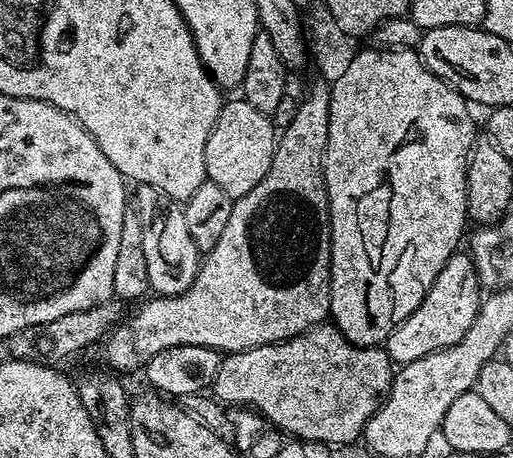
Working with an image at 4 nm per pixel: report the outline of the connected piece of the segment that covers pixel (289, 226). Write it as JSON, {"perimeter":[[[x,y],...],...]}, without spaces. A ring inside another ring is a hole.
{"perimeter":[[[317,81],[310,87],[310,92],[303,98],[296,109],[296,117],[292,117],[292,125],[281,128],[274,144],[274,156],[268,173],[264,173],[264,181],[252,189],[244,197],[234,200],[232,217],[228,217],[228,226],[220,241],[211,251],[205,252],[204,258],[199,262],[198,272],[194,283],[184,293],[171,295],[169,297],[150,297],[139,302],[134,312],[129,312],[128,318],[119,323],[104,339],[106,345],[107,368],[118,371],[134,371],[145,368],[147,361],[156,357],[156,353],[164,353],[164,349],[172,349],[176,345],[204,345],[208,349],[219,353],[233,353],[236,351],[247,351],[260,345],[272,345],[285,339],[296,337],[300,333],[310,330],[312,327],[325,324],[330,313],[330,206],[326,196],[326,178],[324,177],[324,153],[328,145],[328,109],[330,108],[330,83]]]}

